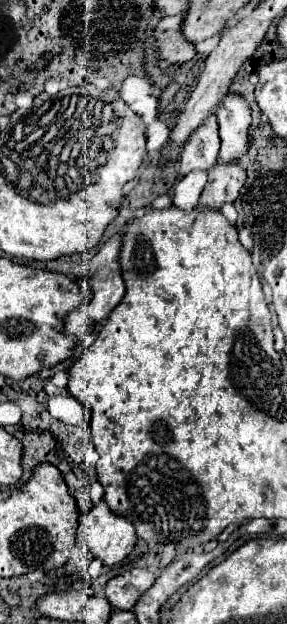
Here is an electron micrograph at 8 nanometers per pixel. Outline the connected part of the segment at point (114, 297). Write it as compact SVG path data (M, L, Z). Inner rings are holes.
M116 234L116 236L112 236L112 238L92 256L92 260L90 260L90 264L88 264L88 270L90 270L90 272L88 272L88 284L90 284L90 288L92 288L92 298L90 298L84 306L80 306L80 308L76 308L74 312L68 314L68 318L66 318L66 328L64 328L66 334L72 334L72 336L75 336L78 340L81 339L88 331L82 324L79 324L78 318L80 318L80 316L87 316L92 319L95 324L98 324L100 320L106 320L106 318L108 318L108 314L114 310L116 304L120 304L120 300L122 300L124 292L126 292L124 280L122 280L120 262L118 262L120 248L122 248L122 234Z

